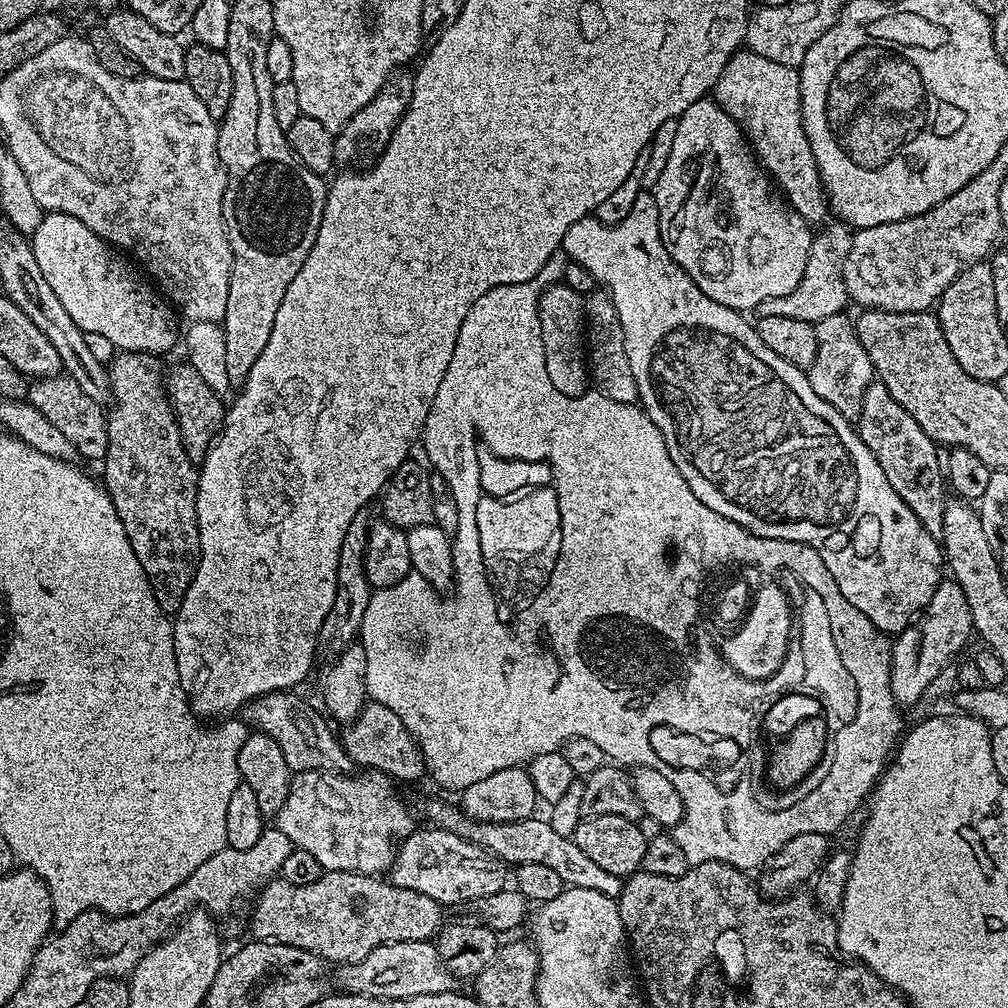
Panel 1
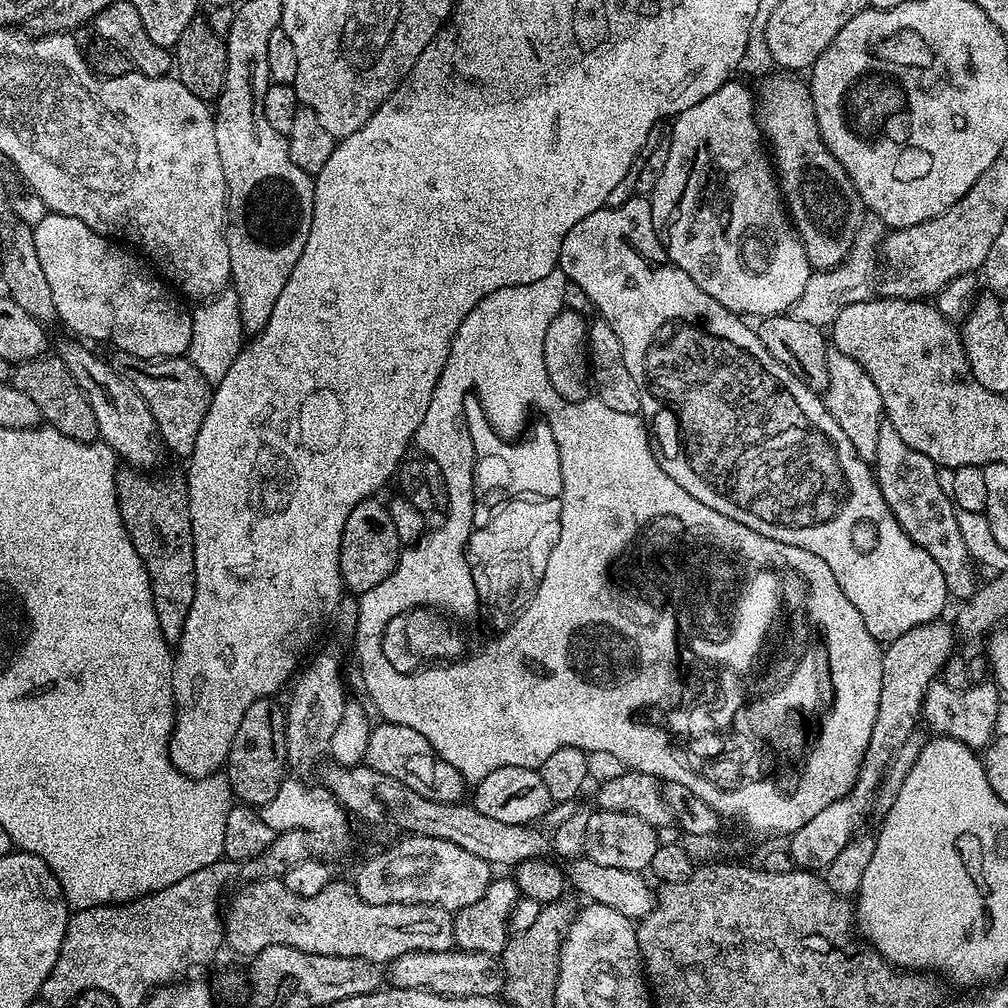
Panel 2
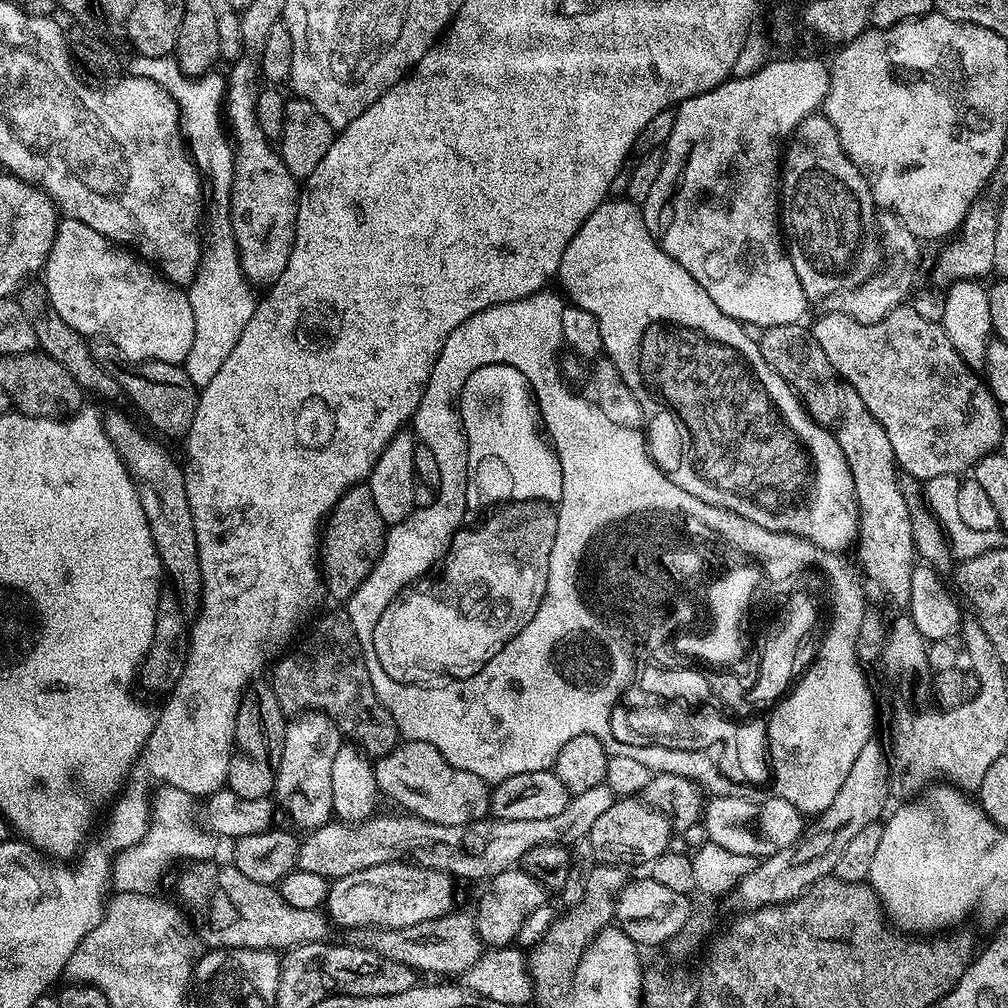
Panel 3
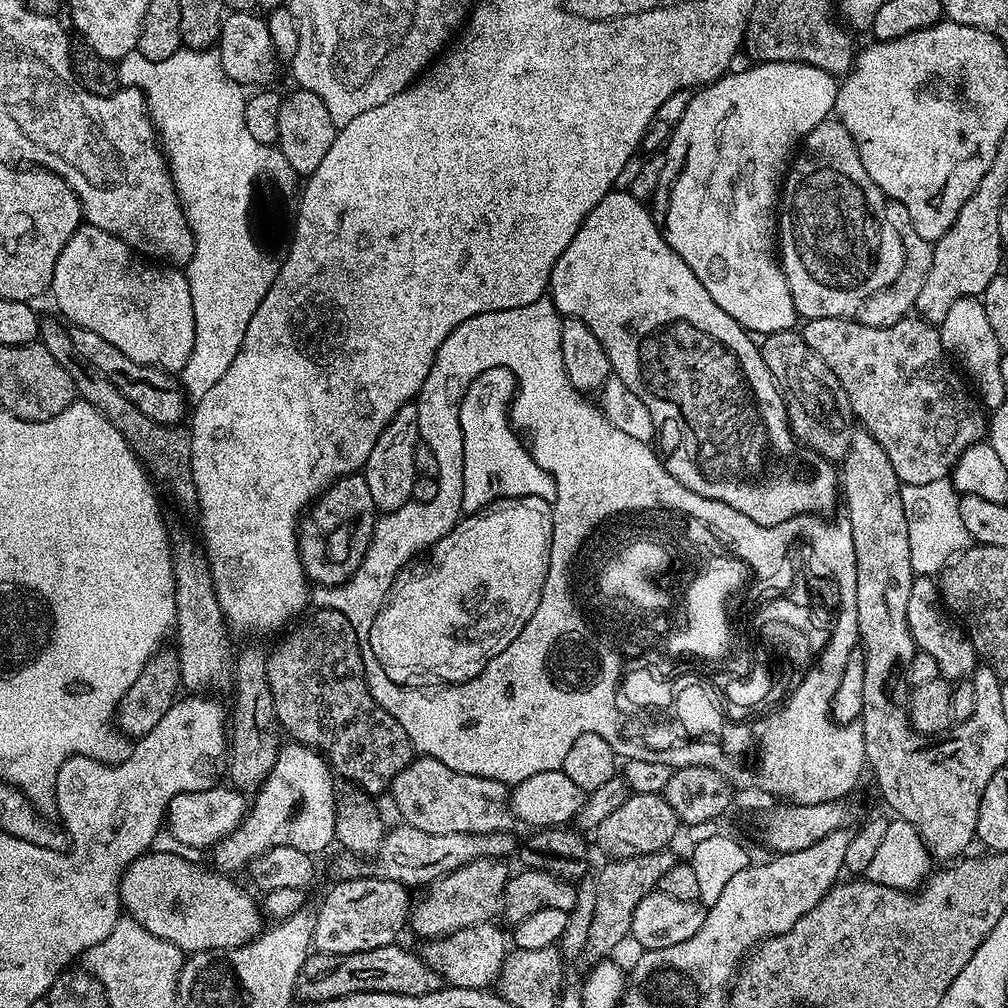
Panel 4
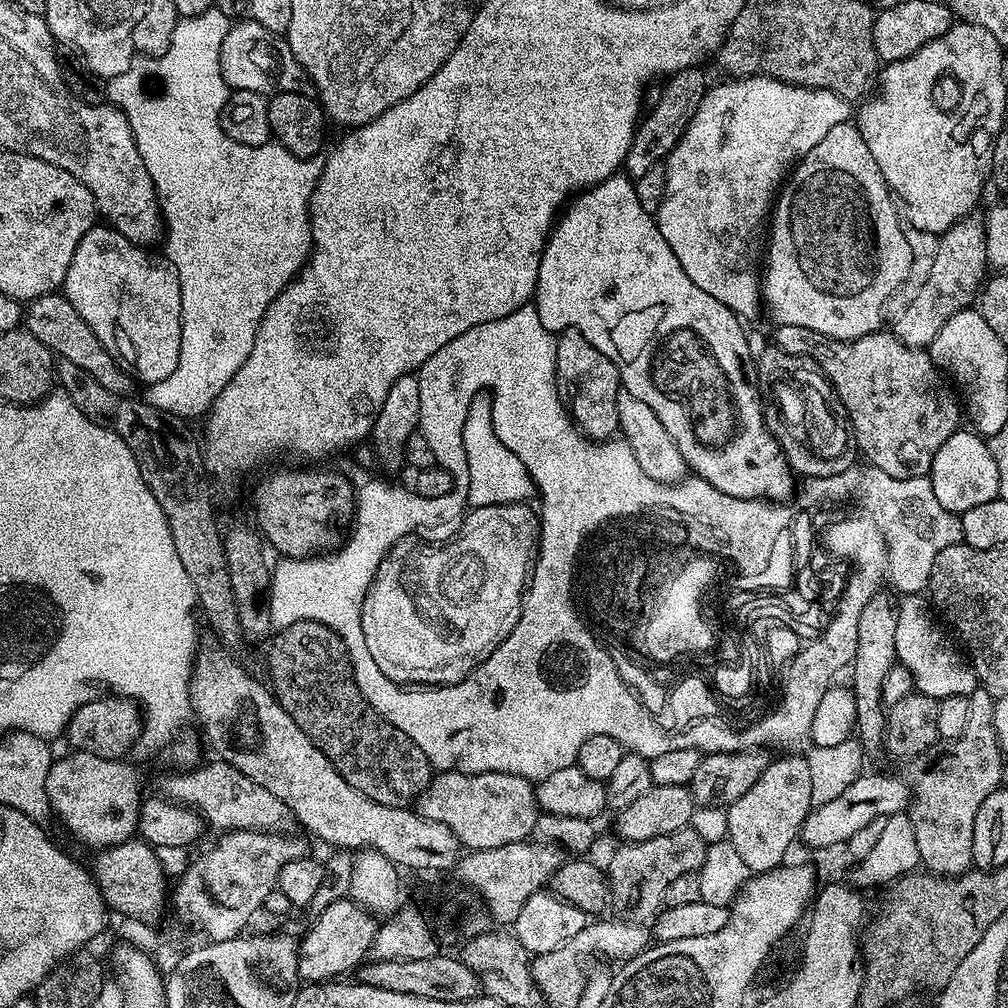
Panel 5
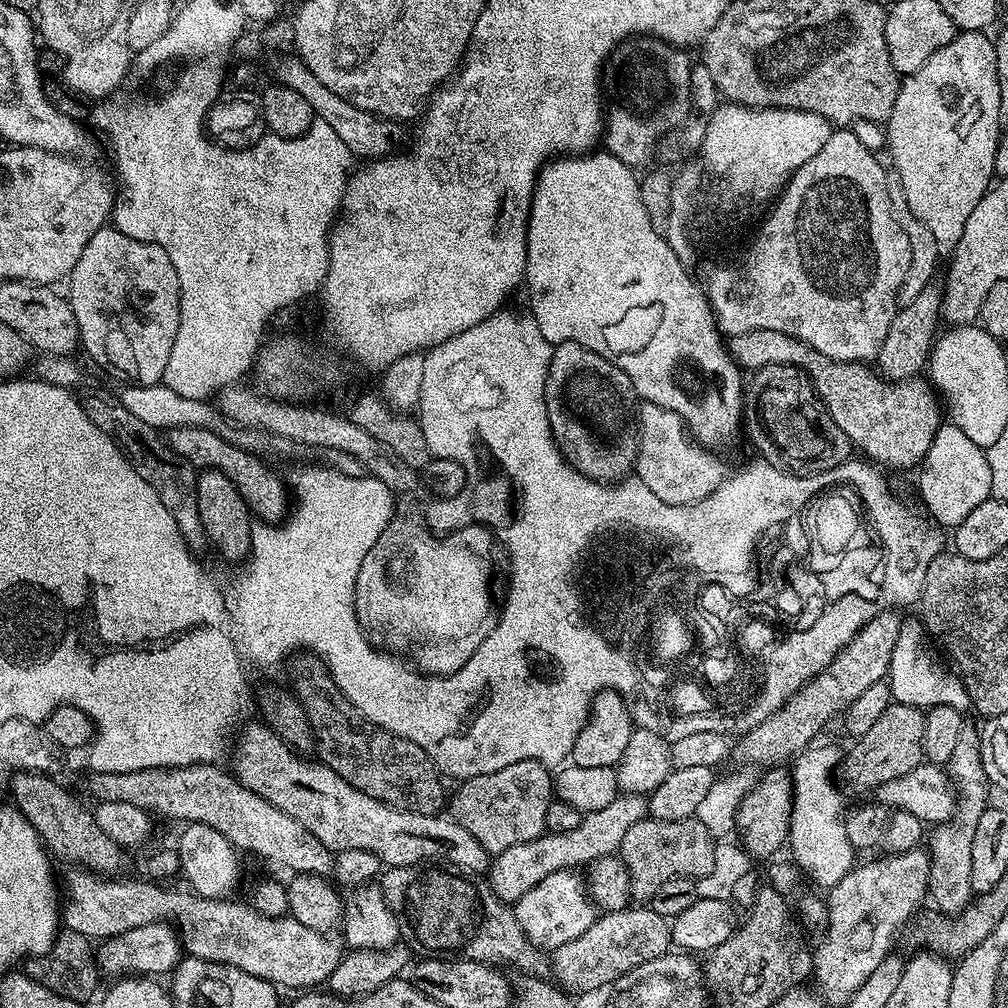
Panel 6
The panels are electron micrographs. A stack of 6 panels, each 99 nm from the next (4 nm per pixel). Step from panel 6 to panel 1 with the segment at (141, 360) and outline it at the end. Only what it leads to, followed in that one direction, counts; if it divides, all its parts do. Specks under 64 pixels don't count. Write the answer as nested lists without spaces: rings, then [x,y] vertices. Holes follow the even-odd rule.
[[[49,212],[31,233],[30,243],[50,290],[84,333],[110,338],[113,349],[120,352],[161,354],[178,344],[173,305],[137,271],[131,259],[98,238],[90,226],[82,226],[70,214]]]

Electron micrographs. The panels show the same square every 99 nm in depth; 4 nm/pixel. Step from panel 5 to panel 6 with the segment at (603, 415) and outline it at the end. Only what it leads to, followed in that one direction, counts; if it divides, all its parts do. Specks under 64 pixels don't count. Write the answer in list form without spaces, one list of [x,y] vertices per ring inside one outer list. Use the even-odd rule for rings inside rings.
[[[562,342],[555,345],[546,374],[546,410],[550,431],[560,448],[564,459],[591,480],[601,482],[620,482],[636,467],[636,449],[638,447],[638,424],[634,419],[634,393],[632,383],[622,370],[615,367],[608,359],[586,350],[578,342]]]

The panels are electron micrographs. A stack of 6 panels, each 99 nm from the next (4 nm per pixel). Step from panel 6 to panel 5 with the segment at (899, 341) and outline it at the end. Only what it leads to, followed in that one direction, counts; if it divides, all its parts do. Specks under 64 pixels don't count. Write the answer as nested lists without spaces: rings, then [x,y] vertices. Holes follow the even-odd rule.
[[[976,215],[963,216],[957,224],[951,224],[945,232],[939,233],[938,254],[934,254],[934,262],[930,266],[930,274],[926,274],[922,290],[914,294],[914,302],[910,302],[910,306],[906,306],[904,313],[894,322],[894,334],[907,348],[927,349],[928,345],[934,342],[934,338],[938,338],[938,330],[942,330],[942,326],[946,326],[946,322],[950,322],[954,314],[969,307],[977,299],[990,265],[986,254],[985,217]]]

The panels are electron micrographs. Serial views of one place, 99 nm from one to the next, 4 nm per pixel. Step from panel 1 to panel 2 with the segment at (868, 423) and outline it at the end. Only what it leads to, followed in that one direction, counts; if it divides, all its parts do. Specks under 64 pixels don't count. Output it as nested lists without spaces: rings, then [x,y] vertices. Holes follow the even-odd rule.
[[[887,422],[880,425],[874,475],[882,490],[882,498],[886,498],[886,506],[890,506],[898,526],[902,526],[908,537],[934,558],[938,570],[942,570],[940,562],[944,560],[970,560],[958,526],[957,507],[951,495],[942,490],[938,465],[926,458],[926,454],[906,446],[898,430]]]

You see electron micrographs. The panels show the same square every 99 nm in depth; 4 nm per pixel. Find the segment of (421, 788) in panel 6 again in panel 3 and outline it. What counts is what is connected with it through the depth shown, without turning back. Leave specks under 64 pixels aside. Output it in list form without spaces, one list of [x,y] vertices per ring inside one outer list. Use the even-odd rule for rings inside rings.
[[[340,610],[322,617],[313,626],[312,633],[298,644],[287,654],[281,655],[271,669],[270,683],[280,705],[286,710],[322,708],[326,711],[323,713],[335,720],[345,737],[366,746],[369,753],[390,751],[398,740],[396,723],[374,690],[368,669],[369,657],[360,644],[354,622],[347,611]]]

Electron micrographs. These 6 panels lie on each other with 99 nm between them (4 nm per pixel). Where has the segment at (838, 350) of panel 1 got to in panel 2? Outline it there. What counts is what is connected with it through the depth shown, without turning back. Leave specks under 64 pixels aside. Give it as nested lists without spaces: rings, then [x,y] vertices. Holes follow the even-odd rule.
[[[835,350],[829,351],[828,387],[824,389],[822,399],[859,456],[869,462],[875,461],[880,425],[885,423],[886,417],[882,394],[878,394],[878,386],[874,386],[870,374],[862,370],[854,358]]]

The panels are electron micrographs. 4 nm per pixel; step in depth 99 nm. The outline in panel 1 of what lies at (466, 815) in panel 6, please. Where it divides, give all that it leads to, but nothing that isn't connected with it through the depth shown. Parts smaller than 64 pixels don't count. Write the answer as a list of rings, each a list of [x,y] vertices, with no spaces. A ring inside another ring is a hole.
[[[365,703],[359,718],[343,729],[342,743],[353,765],[360,767],[361,764],[361,769],[385,773],[396,782],[416,780],[420,775],[425,775],[424,756],[420,752],[420,745],[416,743],[410,730],[406,730],[402,718],[398,718],[394,710],[381,704]]]

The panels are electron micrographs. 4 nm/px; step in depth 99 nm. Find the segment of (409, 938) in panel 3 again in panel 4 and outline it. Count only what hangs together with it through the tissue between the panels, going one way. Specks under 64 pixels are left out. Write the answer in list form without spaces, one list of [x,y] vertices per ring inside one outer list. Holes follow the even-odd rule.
[[[489,922],[454,930],[449,936],[427,941],[423,946],[424,961],[440,973],[445,985],[484,990],[499,981],[504,960],[510,951],[510,940],[496,922]]]

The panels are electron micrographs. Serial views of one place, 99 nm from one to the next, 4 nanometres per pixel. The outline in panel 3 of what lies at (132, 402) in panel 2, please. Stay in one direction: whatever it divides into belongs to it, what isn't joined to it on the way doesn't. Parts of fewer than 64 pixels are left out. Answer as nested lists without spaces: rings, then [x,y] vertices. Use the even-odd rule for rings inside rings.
[[[112,412],[103,417],[104,429],[129,474],[136,481],[136,489],[154,538],[154,546],[160,555],[163,569],[174,580],[179,597],[185,605],[195,605],[202,591],[202,570],[198,558],[198,542],[194,534],[194,518],[190,514],[190,502],[186,498],[186,482],[181,461],[168,453],[168,448],[147,427],[139,428],[124,412]]]

